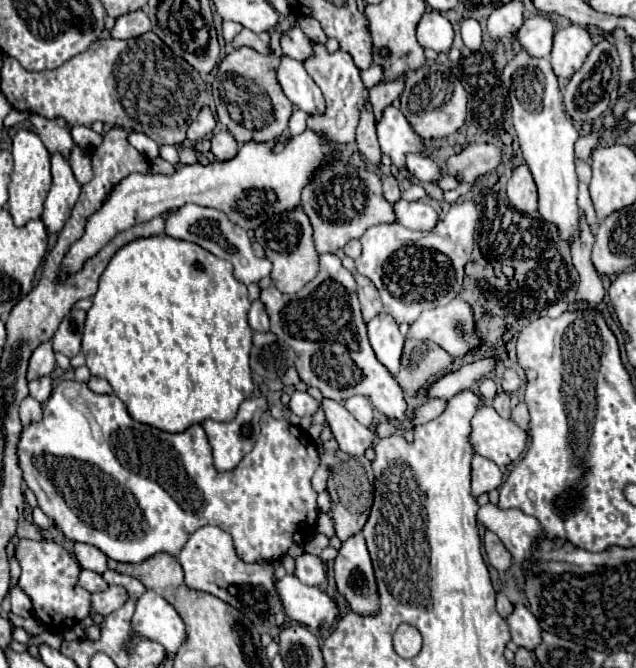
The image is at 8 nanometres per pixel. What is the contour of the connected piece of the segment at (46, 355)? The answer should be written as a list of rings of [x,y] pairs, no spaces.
[[[44,342],[32,352],[26,378],[36,380],[40,376],[48,376],[54,370],[54,366],[56,366],[56,360],[54,360],[54,352],[52,352],[52,344]]]

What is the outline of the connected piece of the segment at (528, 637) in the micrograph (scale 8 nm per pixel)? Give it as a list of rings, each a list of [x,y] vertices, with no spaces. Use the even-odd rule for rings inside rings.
[[[514,604],[514,610],[506,616],[506,624],[510,628],[512,642],[516,646],[524,646],[526,650],[534,650],[542,642],[540,624],[526,606]]]

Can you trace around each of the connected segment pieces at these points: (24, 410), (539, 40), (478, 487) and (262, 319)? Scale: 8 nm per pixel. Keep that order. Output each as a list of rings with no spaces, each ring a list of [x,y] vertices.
[[[26,396],[20,404],[20,420],[24,426],[38,422],[42,418],[42,404],[38,400],[34,400],[32,396]]]
[[[538,14],[538,16],[526,18],[524,26],[514,34],[512,46],[516,48],[520,44],[534,58],[550,56],[554,28],[556,28],[556,24],[548,16]]]
[[[482,456],[472,458],[472,496],[478,498],[480,494],[488,494],[490,490],[500,488],[502,472],[500,468]]]
[[[254,300],[248,310],[248,324],[256,332],[268,332],[268,314],[260,300]]]

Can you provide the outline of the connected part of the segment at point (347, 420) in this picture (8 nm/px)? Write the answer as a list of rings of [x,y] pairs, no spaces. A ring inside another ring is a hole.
[[[324,400],[322,410],[330,424],[330,430],[340,444],[340,450],[350,456],[360,456],[376,442],[376,432],[372,426],[362,426],[342,404],[334,400]]]

